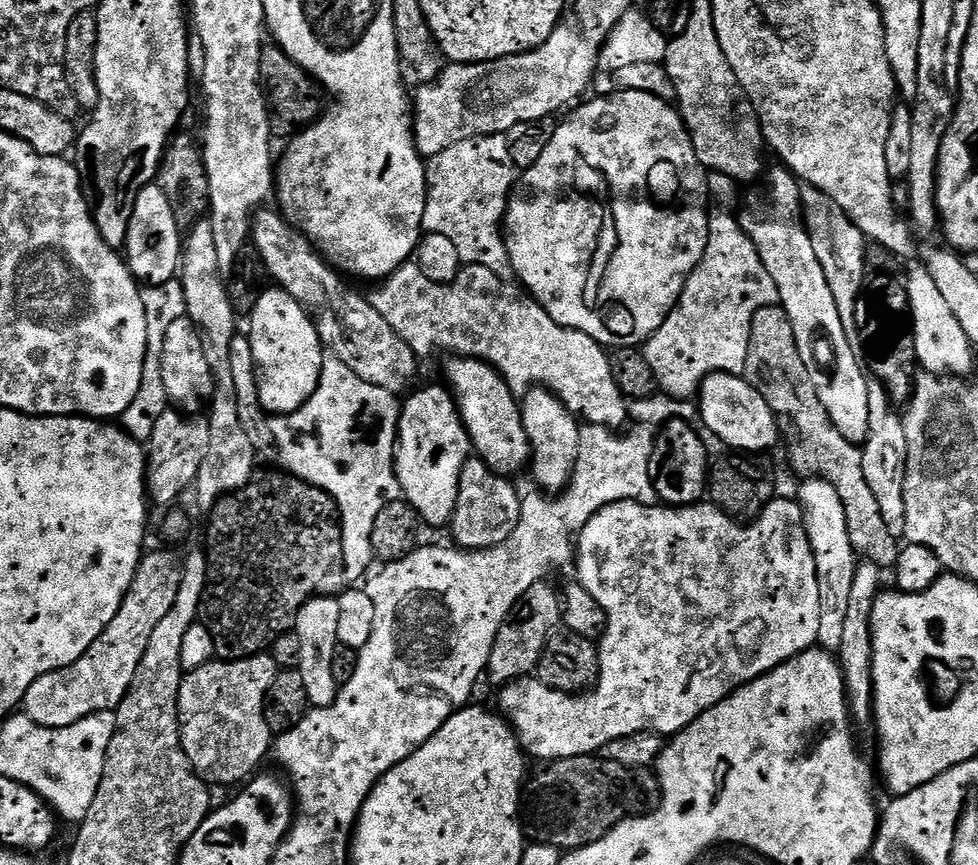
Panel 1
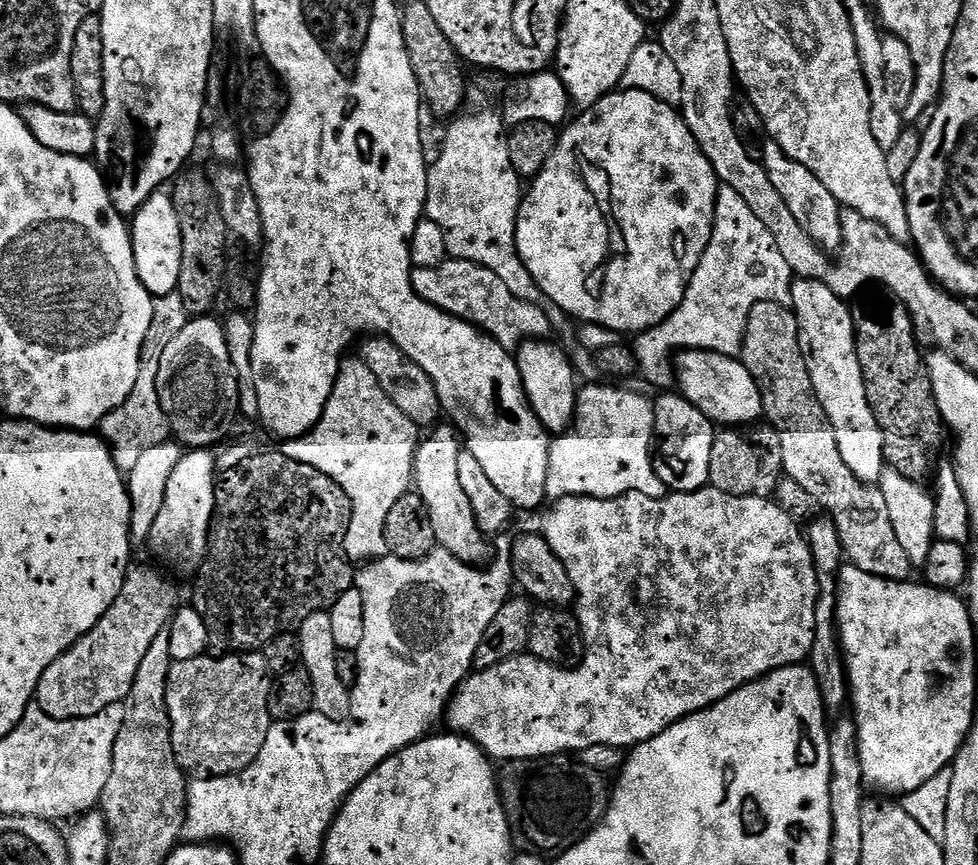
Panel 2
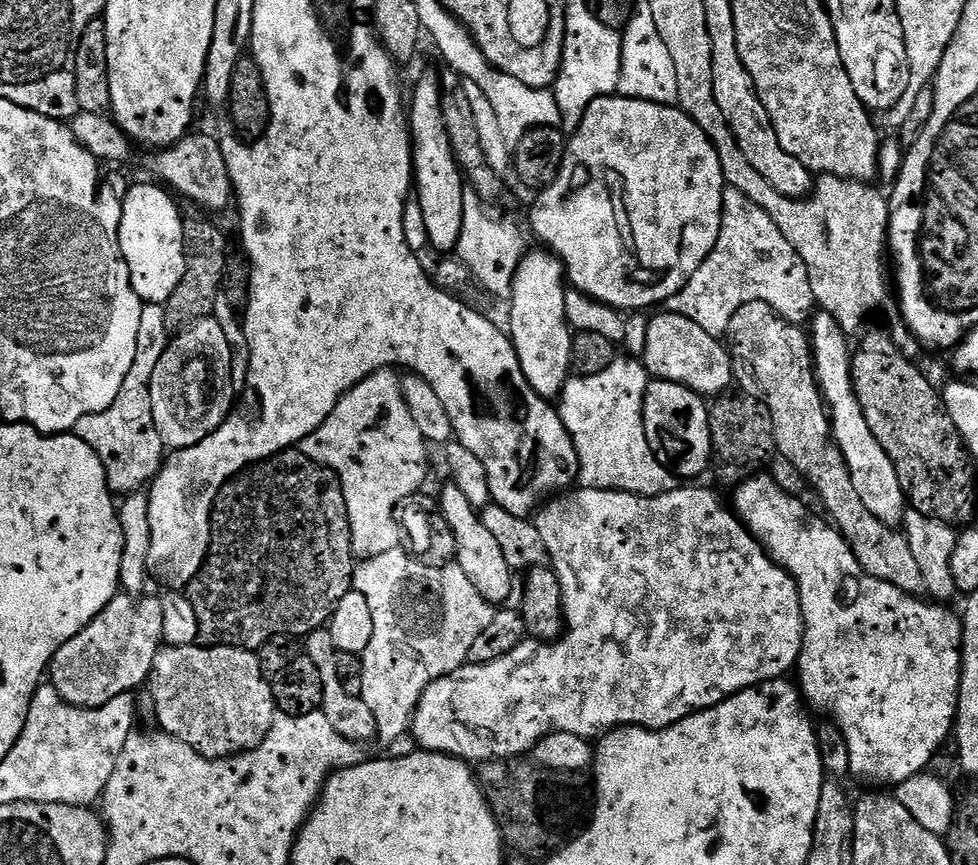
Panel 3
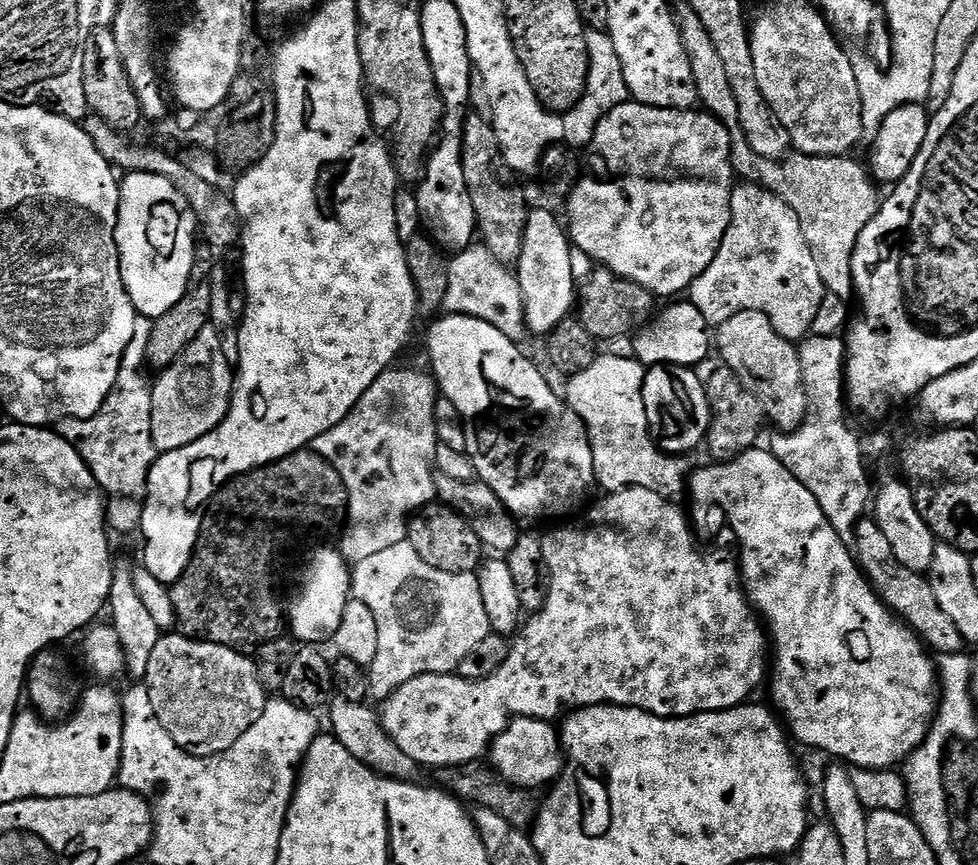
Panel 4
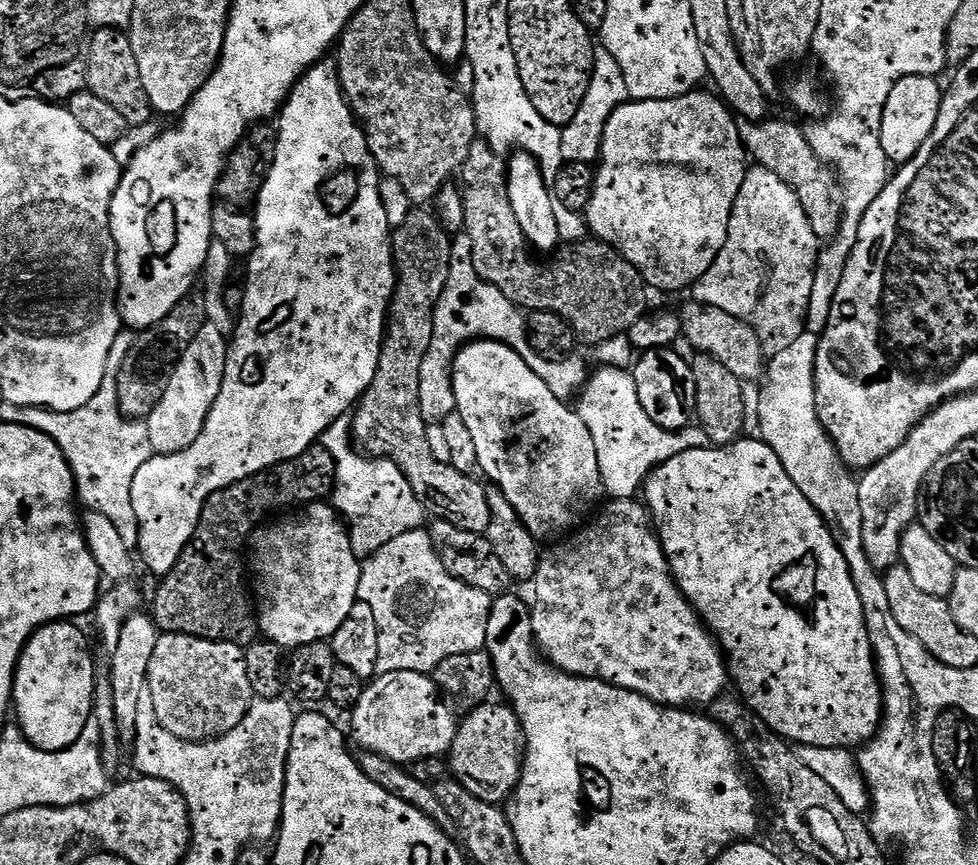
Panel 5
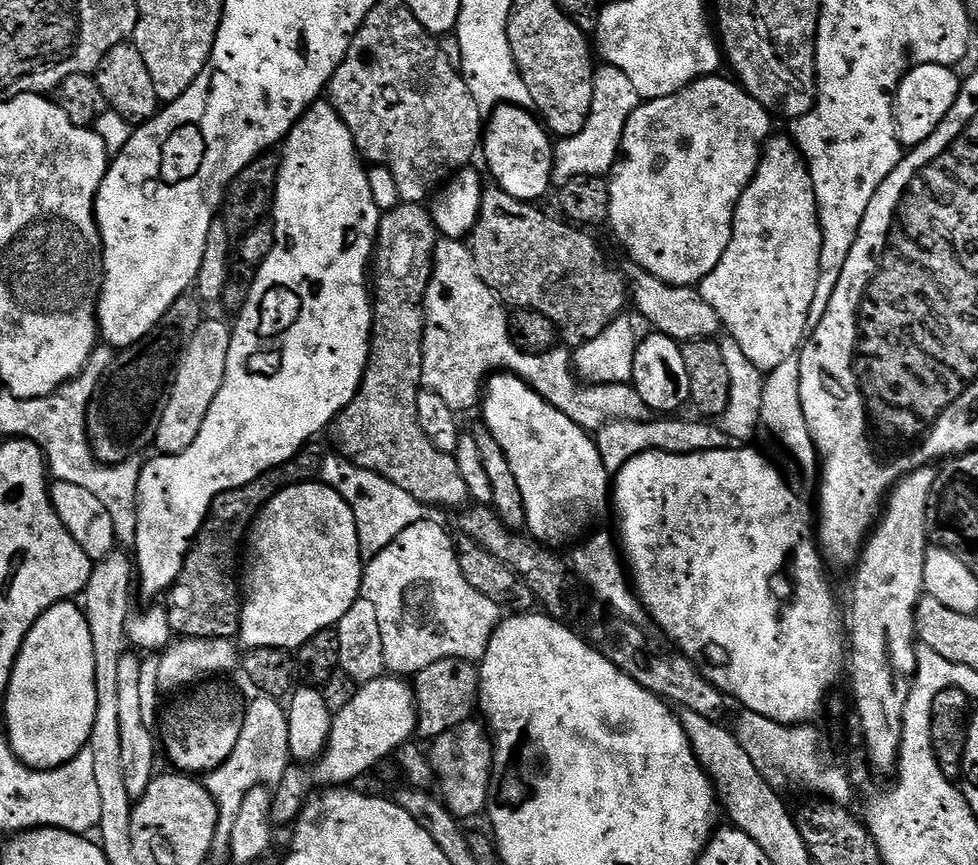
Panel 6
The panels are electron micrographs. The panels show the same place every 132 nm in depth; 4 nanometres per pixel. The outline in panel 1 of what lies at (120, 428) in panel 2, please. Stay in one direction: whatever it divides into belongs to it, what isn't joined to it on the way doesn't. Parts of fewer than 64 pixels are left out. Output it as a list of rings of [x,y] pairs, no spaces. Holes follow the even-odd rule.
[[[173,278],[161,284],[149,284],[140,293],[142,306],[146,310],[146,358],[142,370],[142,382],[138,386],[138,394],[134,394],[134,402],[124,411],[122,427],[128,435],[141,442],[151,441],[154,426],[158,426],[158,418],[169,411],[170,401],[166,394],[166,382],[162,382],[162,346],[166,346],[166,330],[178,322],[178,318],[186,315],[186,294],[179,279]]]

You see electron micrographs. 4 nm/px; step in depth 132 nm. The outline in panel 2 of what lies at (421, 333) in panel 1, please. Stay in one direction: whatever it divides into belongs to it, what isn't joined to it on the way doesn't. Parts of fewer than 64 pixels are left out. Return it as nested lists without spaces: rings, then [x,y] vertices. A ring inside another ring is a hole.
[[[447,258],[436,266],[413,267],[412,285],[423,300],[430,302],[430,306],[438,306],[438,310],[465,320],[506,349],[516,350],[526,340],[553,335],[547,314],[537,305],[514,298],[509,288],[493,272],[486,270],[486,266]]]

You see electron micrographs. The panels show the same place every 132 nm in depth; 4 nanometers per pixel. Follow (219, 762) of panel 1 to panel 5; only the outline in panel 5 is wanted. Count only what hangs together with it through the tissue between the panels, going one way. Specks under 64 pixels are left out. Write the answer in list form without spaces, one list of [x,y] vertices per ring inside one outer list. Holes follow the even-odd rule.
[[[173,632],[161,635],[150,658],[147,692],[162,730],[193,742],[216,740],[234,730],[246,718],[254,699],[244,653],[238,644]]]

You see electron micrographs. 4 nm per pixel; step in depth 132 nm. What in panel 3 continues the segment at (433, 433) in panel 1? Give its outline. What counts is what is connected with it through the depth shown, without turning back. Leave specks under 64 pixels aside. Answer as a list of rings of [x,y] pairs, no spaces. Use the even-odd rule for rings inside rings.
[[[454,483],[445,484],[445,488],[438,492],[438,511],[446,518],[452,531],[452,542],[456,545],[454,563],[462,570],[468,587],[473,592],[482,594],[485,602],[493,606],[507,605],[514,579],[512,568],[506,566],[506,558],[502,558],[502,549],[498,547],[498,542],[480,521],[480,512],[470,502],[466,502],[466,494],[462,494],[462,490],[458,490]]]

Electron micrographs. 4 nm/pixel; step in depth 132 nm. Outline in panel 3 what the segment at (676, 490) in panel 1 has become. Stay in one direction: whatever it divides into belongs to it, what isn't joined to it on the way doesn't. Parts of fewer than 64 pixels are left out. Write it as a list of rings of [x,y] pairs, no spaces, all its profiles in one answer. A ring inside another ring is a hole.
[[[653,379],[645,392],[644,422],[650,450],[657,462],[681,481],[695,481],[710,468],[713,454],[708,410],[705,397],[673,381]]]

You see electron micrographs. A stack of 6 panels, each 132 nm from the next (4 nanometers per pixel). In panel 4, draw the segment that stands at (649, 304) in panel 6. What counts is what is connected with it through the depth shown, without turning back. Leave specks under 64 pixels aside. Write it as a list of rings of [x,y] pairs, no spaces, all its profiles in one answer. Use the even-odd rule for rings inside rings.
[[[746,310],[742,314],[734,314],[726,322],[722,322],[714,332],[714,348],[720,351],[723,367],[734,370],[758,398],[764,407],[765,417],[777,424],[781,433],[793,432],[806,418],[808,413],[808,399],[802,382],[802,362],[797,345],[791,340],[782,338],[774,330],[770,318],[758,310]]]

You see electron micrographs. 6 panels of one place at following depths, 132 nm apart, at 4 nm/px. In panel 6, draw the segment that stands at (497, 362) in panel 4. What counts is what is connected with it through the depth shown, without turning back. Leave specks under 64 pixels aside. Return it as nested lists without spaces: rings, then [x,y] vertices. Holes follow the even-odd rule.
[[[511,374],[489,376],[482,389],[483,408],[483,427],[506,454],[506,462],[510,462],[510,470],[514,470],[518,490],[522,490],[522,502],[528,519],[526,528],[531,539],[553,550],[560,550],[563,544],[571,545],[579,541],[580,531],[583,530],[588,516],[596,520],[610,508],[610,473],[602,462],[597,441],[577,424],[570,422],[566,414],[554,410],[554,406],[545,402],[519,376]]]

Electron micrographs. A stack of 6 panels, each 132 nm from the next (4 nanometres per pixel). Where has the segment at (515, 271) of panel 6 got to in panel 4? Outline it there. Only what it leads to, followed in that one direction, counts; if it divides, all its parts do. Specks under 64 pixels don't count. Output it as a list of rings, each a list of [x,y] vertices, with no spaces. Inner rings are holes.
[[[469,114],[464,118],[464,141],[462,142],[462,174],[466,174],[466,190],[470,194],[470,202],[474,202],[474,214],[479,239],[488,247],[488,252],[494,254],[494,258],[505,266],[515,266],[520,262],[522,250],[522,238],[526,230],[526,218],[530,211],[530,204],[524,201],[524,192],[520,189],[517,173],[506,162],[506,158],[500,149],[500,143],[496,137],[496,131],[492,129],[491,119],[484,114]],[[496,224],[508,224],[508,229],[503,232],[496,228]],[[595,269],[595,272],[581,285],[578,294],[578,318],[586,330],[597,341],[606,342],[610,338],[629,335],[633,330],[644,326],[655,313],[656,298],[652,292],[637,283],[616,276],[608,269]]]

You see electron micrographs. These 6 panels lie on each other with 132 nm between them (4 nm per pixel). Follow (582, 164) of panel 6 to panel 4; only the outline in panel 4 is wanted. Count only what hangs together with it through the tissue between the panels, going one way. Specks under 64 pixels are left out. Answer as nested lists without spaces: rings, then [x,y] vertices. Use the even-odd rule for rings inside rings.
[[[585,31],[586,50],[588,51],[588,77],[580,101],[569,112],[563,113],[563,143],[573,150],[587,149],[594,138],[594,130],[598,130],[598,122],[610,114],[619,104],[629,103],[626,74],[622,74],[622,62],[618,62],[618,50],[614,50],[614,42],[607,32]]]

